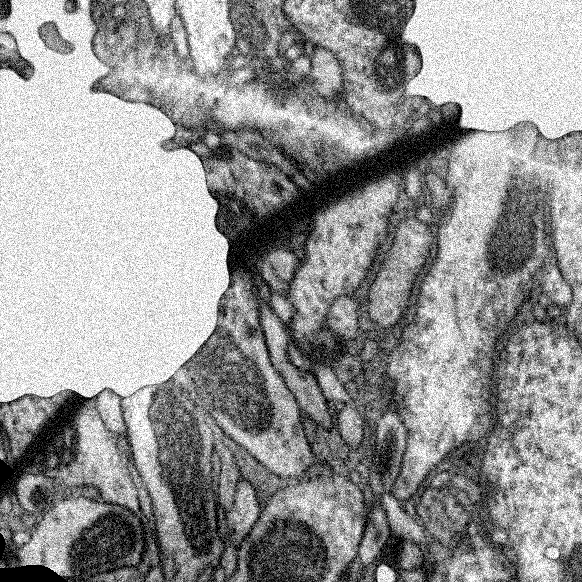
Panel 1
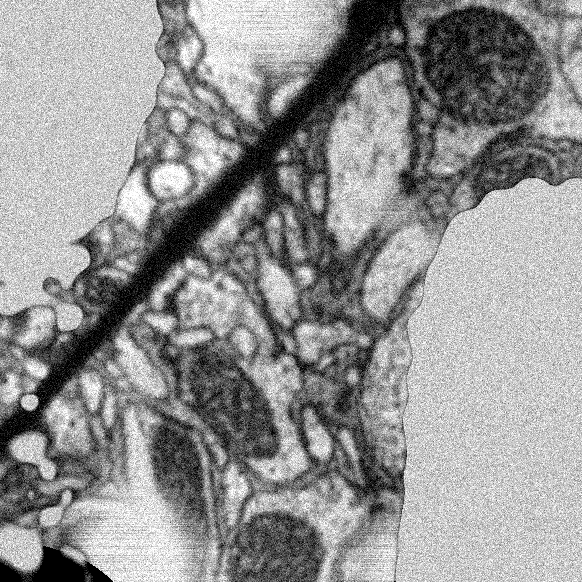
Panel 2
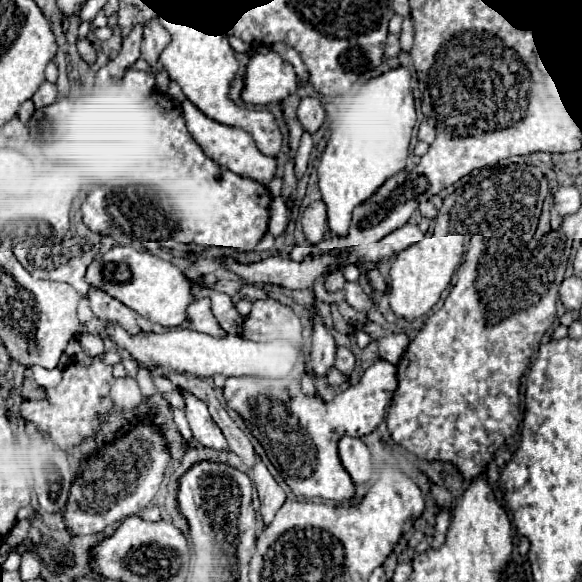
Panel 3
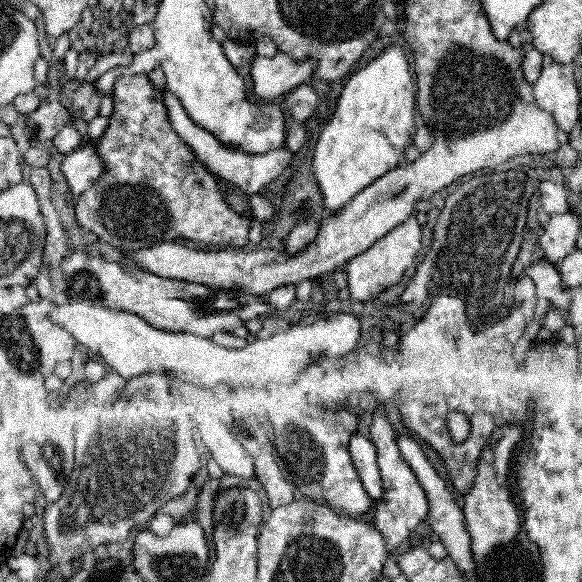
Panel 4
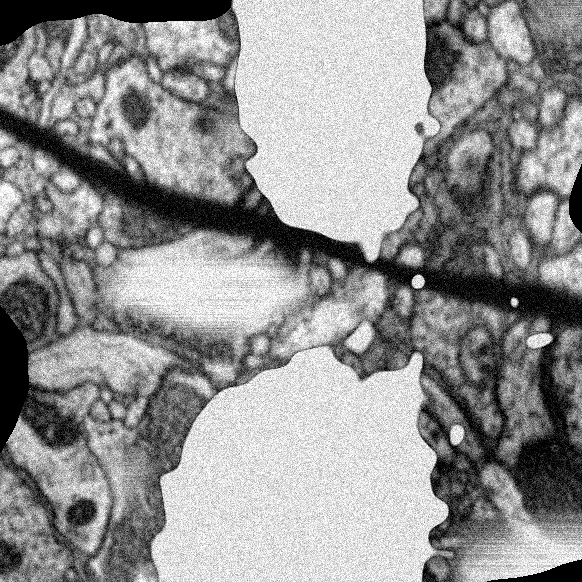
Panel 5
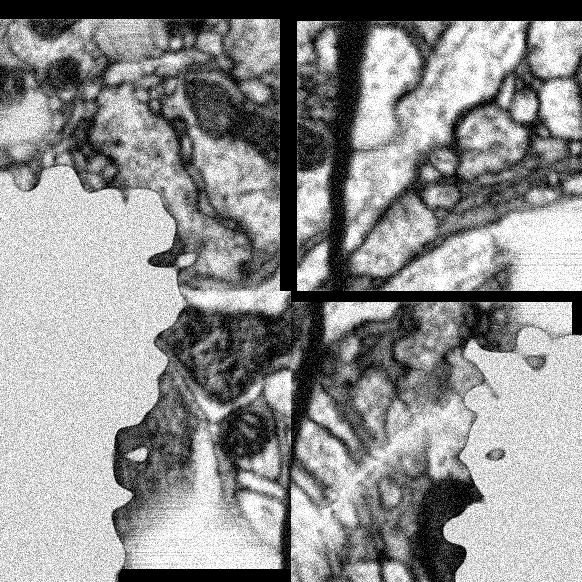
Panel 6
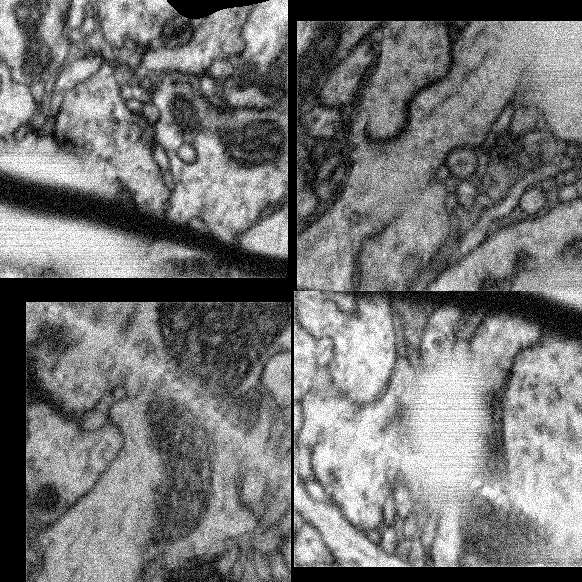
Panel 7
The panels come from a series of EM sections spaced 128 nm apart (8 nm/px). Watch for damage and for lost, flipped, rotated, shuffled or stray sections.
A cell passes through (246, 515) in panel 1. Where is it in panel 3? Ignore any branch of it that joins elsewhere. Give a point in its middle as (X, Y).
(273, 497)

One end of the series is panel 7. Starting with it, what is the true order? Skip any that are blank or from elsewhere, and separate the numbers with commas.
7, 6, 5, 4, 3, 2, 1

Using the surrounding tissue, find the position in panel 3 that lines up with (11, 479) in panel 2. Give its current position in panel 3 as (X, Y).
(58, 501)

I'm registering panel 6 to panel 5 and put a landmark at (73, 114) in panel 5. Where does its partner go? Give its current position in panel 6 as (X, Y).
(142, 81)

